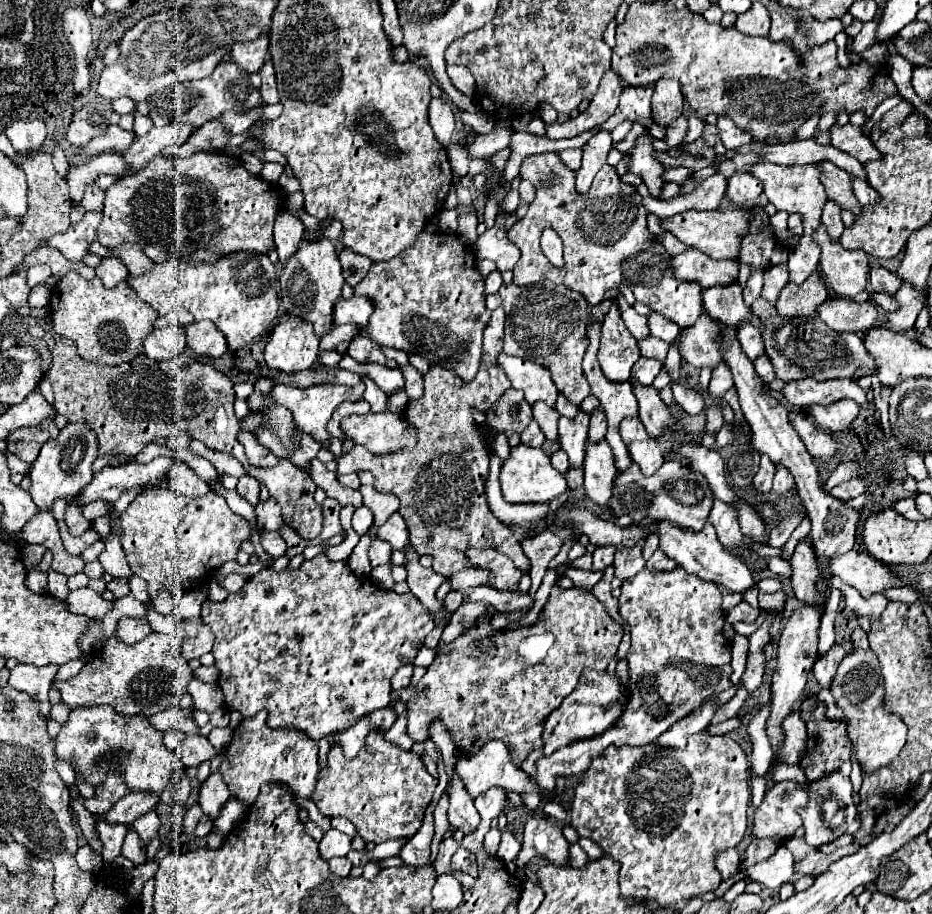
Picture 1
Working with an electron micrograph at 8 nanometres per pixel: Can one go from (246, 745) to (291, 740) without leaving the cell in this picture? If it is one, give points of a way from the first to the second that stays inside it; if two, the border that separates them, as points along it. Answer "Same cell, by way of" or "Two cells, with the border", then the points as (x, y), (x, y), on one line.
Same cell, by way of (277, 748)

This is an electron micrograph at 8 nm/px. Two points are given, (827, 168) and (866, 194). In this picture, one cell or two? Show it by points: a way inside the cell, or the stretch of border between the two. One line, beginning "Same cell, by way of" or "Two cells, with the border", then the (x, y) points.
Two cells, with the border (851, 176), (853, 181), (852, 187), (854, 190), (854, 195), (856, 195), (858, 201), (860, 201), (860, 203), (863, 206)

